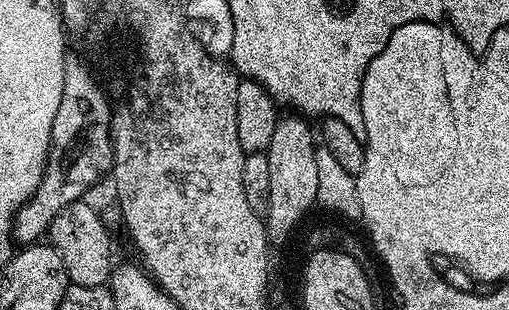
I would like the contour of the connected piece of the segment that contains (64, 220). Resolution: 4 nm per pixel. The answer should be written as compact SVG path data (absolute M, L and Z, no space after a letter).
M78 201L67 205L51 222L47 232L51 246L63 257L70 284L75 287L103 287L108 284L115 266L113 247L109 244L109 231L101 215L89 204Z

